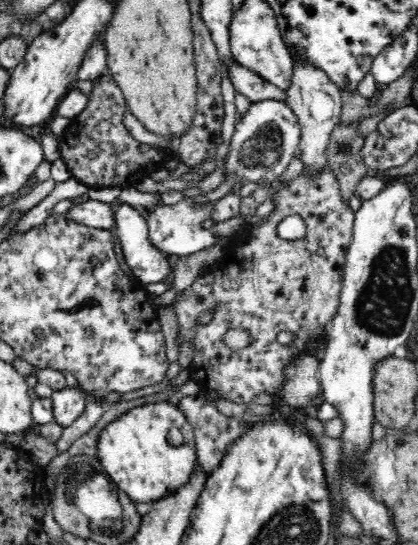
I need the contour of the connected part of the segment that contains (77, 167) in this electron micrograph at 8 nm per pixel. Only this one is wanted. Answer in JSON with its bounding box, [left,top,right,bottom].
[59,72,171,190]

